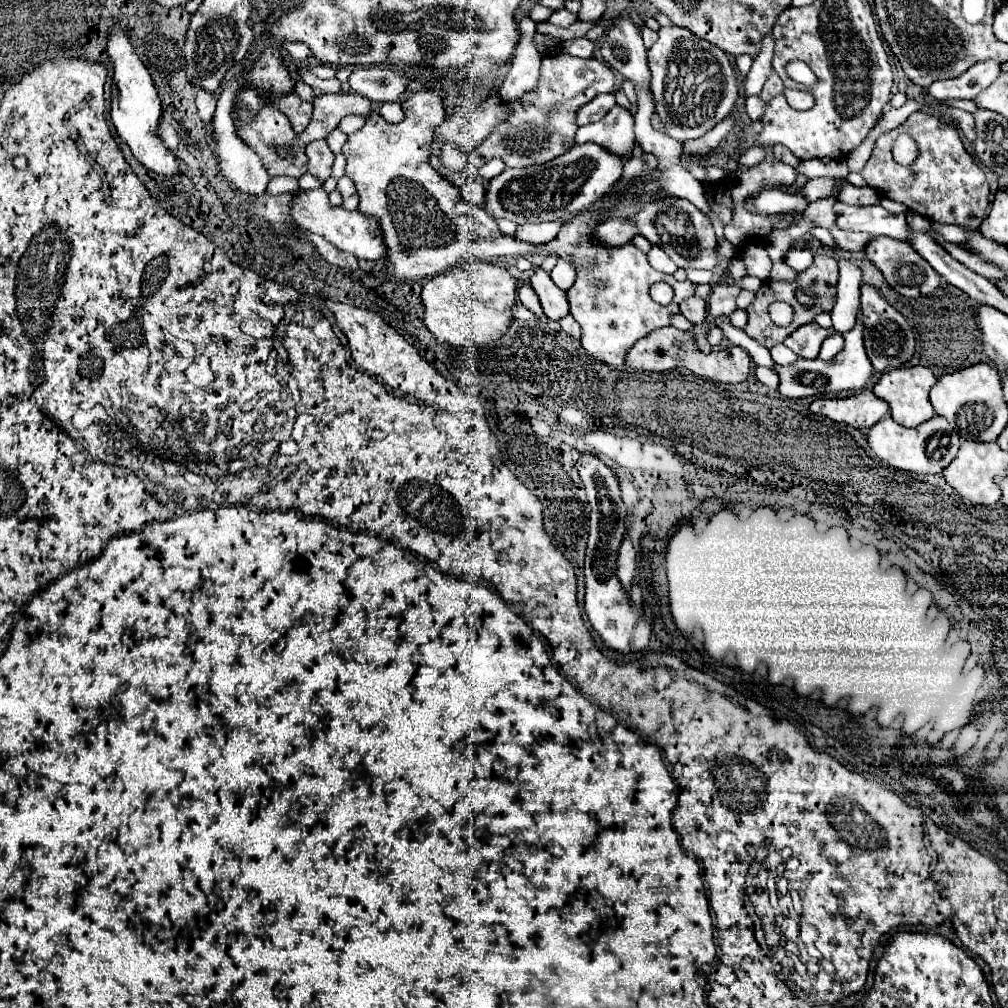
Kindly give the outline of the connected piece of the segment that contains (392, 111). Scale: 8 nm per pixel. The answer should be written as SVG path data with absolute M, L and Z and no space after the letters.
M388 102L380 108L380 116L386 118L388 122L396 124L396 122L402 122L404 120L404 112L402 112L402 106L398 102Z

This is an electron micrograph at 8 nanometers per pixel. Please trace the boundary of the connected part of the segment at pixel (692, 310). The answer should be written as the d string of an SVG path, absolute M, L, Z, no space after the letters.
M686 298L680 304L680 312L686 316L686 320L690 320L694 326L702 324L706 320L706 302L702 298Z

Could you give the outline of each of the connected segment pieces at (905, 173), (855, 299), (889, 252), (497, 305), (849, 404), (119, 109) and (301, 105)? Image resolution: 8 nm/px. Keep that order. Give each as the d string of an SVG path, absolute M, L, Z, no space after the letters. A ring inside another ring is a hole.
M914 112L898 128L884 132L876 140L862 176L866 178L868 186L876 188L882 196L896 200L908 206L908 210L942 224L962 224L968 228L978 228L990 204L990 184L982 168L964 150L958 130L952 124L942 122L938 116L930 116L928 112ZM900 134L912 136L918 144L918 158L910 166L902 167L892 156L894 140Z
M838 260L840 278L838 278L838 292L836 304L832 308L832 322L834 328L844 334L856 322L856 312L860 308L860 284L862 284L862 270L852 260Z
M876 236L870 240L870 246L866 246L864 252L866 252L866 258L882 270L886 282L902 296L910 296L910 298L928 296L940 286L938 272L934 272L934 268L908 242L886 238L886 236Z
M466 260L456 268L430 278L422 286L426 306L424 324L438 338L452 346L474 346L498 340L510 326L508 310L516 304L516 278L502 266Z
M864 390L850 398L818 398L810 404L810 412L858 430L868 430L888 414L888 406L870 390Z
M114 24L108 32L106 54L110 56L110 62L114 66L114 84L118 88L118 92L114 92L114 96L112 96L110 116L112 116L112 122L116 126L120 140L130 146L134 158L140 164L144 164L148 170L158 172L158 174L178 174L180 168L178 168L176 156L158 140L158 134L156 134L160 112L162 112L158 92L152 84L150 72L136 56L134 48L120 24Z
M296 92L286 94L282 98L276 98L274 106L278 110L282 110L290 118L290 124L292 124L292 128L294 128L296 134L300 134L308 126L310 116L312 116L312 104L304 102Z

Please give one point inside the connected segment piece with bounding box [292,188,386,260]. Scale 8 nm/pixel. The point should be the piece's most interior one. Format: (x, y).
(350, 231)

